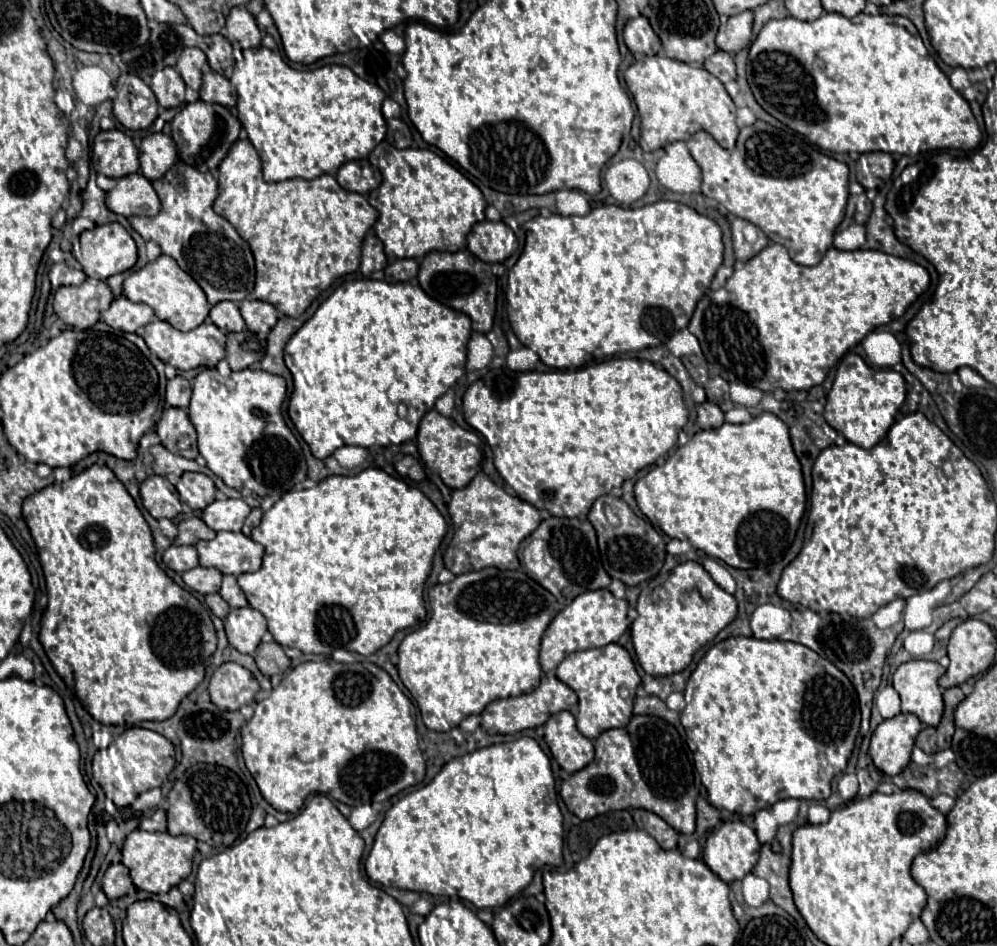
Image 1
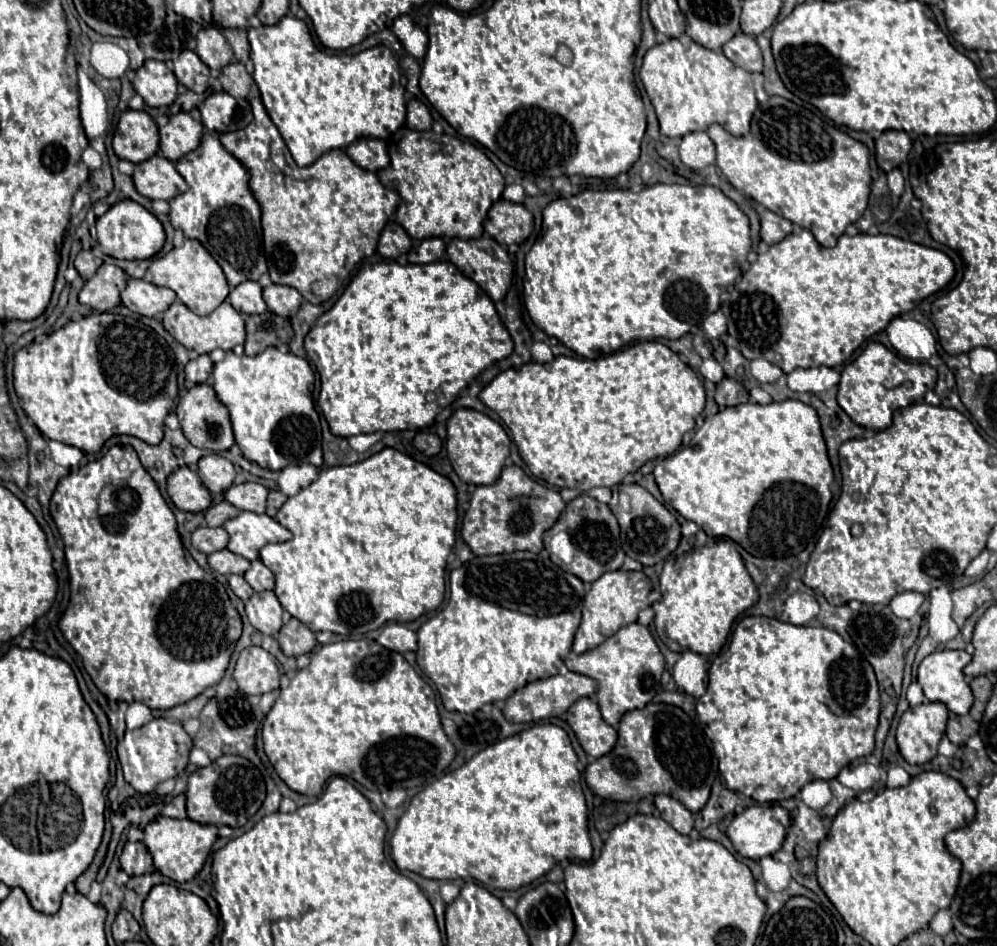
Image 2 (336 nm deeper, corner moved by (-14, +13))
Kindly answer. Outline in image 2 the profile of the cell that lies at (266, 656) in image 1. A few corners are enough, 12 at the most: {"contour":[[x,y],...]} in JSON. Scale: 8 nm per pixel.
{"contour":[[291,618],[277,642],[285,656],[309,654],[315,632]]}

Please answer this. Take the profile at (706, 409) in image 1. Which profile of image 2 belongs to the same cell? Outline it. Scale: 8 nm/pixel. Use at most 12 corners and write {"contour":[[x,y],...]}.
{"contour":[[723,378],[715,390],[719,408],[749,400],[749,392],[733,378]]}

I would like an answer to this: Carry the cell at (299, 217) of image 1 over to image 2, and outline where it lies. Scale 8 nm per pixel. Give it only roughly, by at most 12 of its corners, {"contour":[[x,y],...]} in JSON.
{"contour":[[265,106],[251,174],[271,280],[329,300],[401,198],[343,150],[297,166]]}

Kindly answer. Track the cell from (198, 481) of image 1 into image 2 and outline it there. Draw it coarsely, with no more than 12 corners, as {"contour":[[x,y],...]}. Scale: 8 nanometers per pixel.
{"contour":[[207,454],[199,460],[201,482],[215,494],[235,480],[233,464]]}

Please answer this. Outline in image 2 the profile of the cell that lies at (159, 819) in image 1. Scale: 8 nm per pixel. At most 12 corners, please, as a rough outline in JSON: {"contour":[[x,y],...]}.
{"contour":[[175,796],[163,810],[167,818],[187,818],[185,796]]}

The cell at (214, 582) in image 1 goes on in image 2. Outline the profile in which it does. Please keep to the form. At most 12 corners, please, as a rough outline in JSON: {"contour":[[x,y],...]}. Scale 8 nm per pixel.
{"contour":[[229,550],[213,552],[209,566],[219,574],[245,574],[251,562]]}

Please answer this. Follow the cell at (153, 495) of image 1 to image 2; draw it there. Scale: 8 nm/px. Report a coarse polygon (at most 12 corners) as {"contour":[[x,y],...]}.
{"contour":[[181,466],[167,480],[173,504],[203,512],[211,494],[197,472]]}

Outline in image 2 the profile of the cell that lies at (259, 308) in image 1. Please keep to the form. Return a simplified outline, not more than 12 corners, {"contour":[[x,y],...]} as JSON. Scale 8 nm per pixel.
{"contour":[[291,286],[263,288],[271,312],[291,318],[303,298]]}

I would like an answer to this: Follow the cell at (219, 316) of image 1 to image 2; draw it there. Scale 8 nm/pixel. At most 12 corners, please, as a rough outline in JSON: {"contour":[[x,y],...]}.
{"contour":[[241,282],[227,300],[241,314],[267,310],[259,282]]}

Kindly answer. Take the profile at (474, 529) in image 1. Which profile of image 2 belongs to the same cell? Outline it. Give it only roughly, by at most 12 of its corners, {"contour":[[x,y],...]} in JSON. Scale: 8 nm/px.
{"contour":[[503,468],[461,536],[475,556],[543,550],[559,492]]}

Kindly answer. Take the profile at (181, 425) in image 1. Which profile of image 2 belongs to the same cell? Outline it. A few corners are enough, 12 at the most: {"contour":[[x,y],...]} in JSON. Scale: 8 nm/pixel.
{"contour":[[193,386],[179,400],[185,438],[211,452],[235,444],[229,412],[213,386]]}

